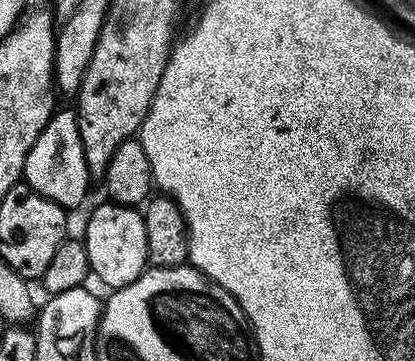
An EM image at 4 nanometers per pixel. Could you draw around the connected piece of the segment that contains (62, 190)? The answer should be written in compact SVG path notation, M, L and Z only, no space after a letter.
M55 110L53 117L48 121L48 125L40 133L40 137L36 137L36 145L32 145L22 173L24 182L29 187L36 189L36 193L56 201L61 207L73 209L73 207L78 207L85 201L86 190L92 186L92 180L84 161L84 145L80 145L80 129L78 128L78 120L73 110Z

